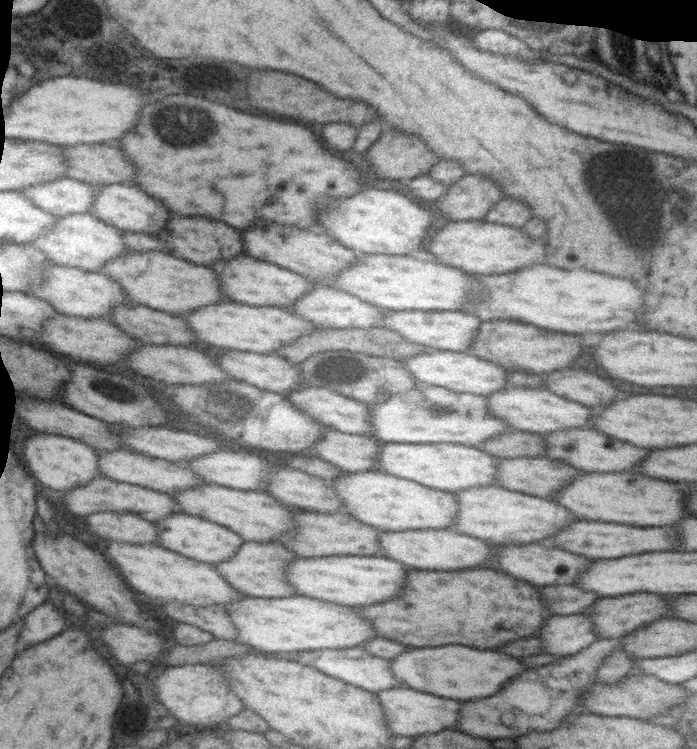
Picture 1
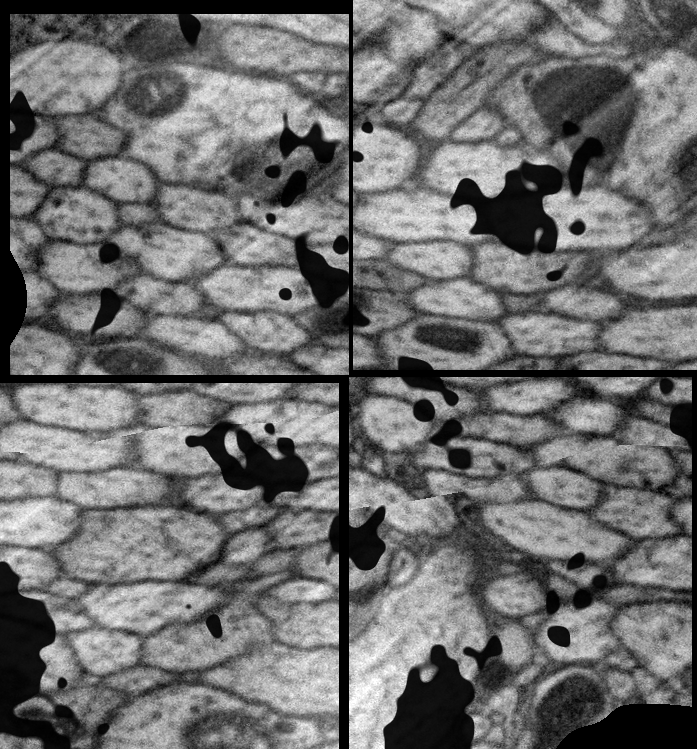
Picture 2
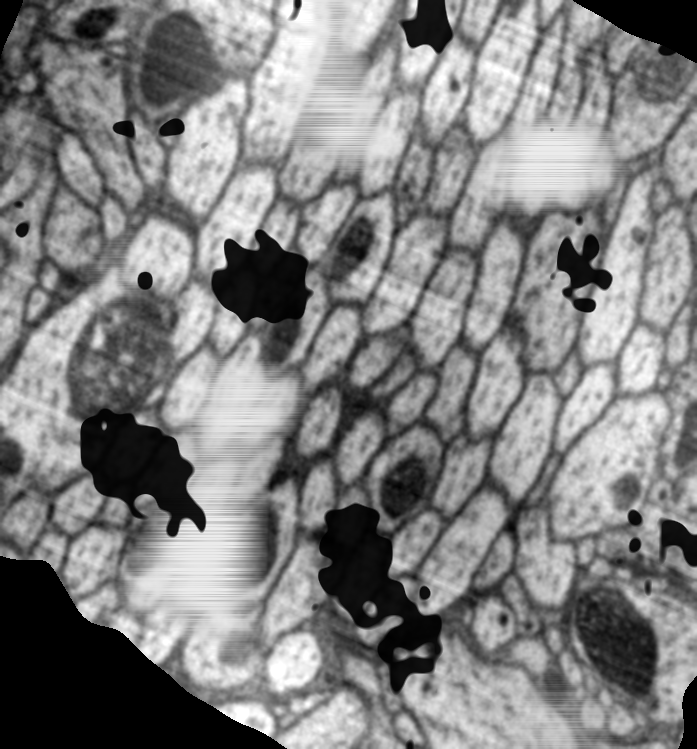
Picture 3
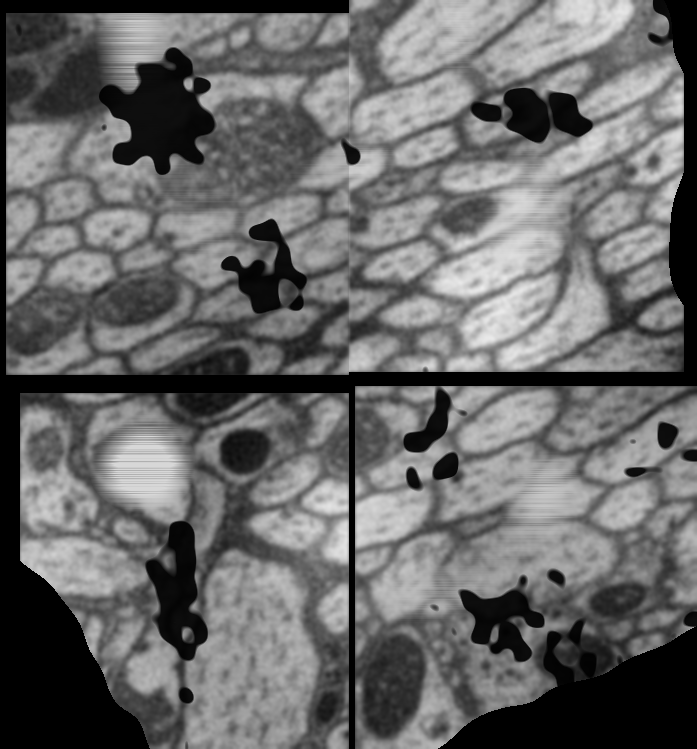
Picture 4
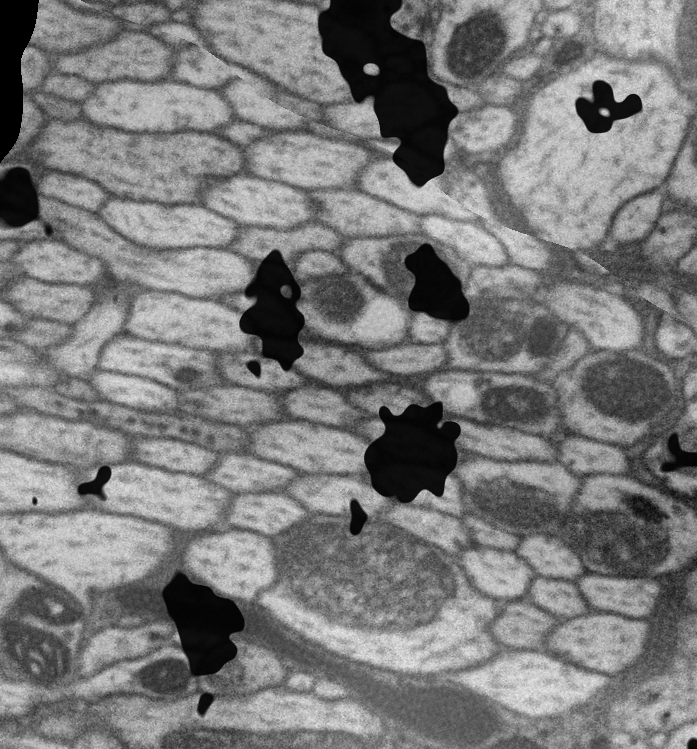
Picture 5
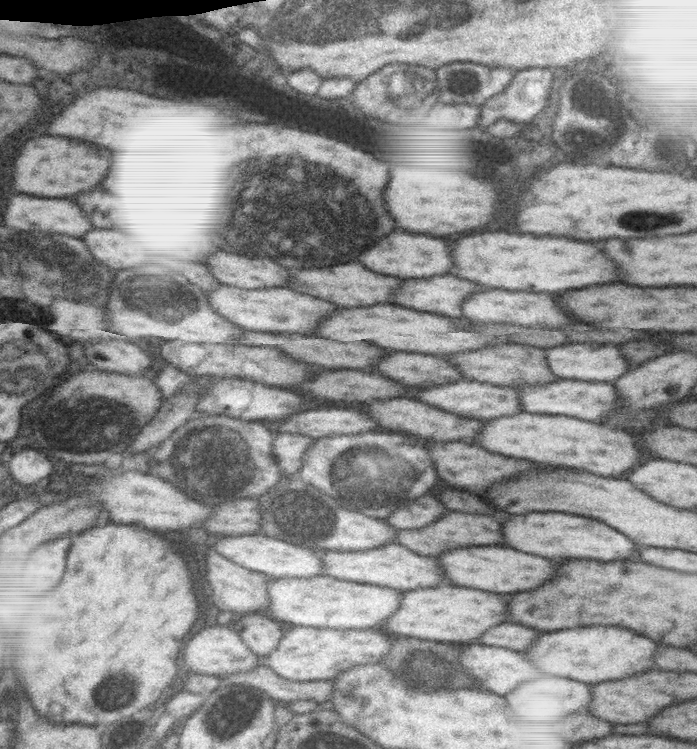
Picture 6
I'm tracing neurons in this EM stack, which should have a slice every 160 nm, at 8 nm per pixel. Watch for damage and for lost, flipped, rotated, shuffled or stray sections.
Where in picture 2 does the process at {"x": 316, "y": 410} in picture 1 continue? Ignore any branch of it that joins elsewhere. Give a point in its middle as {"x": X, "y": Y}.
{"x": 343, "y": 368}

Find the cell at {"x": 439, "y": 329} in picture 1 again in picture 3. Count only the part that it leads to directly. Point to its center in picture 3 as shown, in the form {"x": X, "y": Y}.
{"x": 279, "y": 232}

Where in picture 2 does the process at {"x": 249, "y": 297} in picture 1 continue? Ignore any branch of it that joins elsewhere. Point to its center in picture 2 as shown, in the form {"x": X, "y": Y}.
{"x": 243, "y": 243}

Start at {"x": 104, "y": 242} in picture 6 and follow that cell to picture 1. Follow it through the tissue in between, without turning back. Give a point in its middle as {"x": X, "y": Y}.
{"x": 79, "y": 241}

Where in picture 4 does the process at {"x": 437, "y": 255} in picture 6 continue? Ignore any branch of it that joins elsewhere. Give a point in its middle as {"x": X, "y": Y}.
{"x": 336, "y": 165}

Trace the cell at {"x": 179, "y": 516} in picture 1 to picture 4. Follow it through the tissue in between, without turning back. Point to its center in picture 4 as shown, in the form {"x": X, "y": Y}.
{"x": 331, "y": 498}

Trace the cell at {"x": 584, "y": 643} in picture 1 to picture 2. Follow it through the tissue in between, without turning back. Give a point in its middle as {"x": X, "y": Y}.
{"x": 246, "y": 547}

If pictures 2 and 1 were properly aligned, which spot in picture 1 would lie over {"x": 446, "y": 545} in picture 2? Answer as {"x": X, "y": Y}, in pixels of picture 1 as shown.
{"x": 97, "y": 597}

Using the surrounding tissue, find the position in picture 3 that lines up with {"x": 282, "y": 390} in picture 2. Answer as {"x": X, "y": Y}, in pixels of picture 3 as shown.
{"x": 447, "y": 103}

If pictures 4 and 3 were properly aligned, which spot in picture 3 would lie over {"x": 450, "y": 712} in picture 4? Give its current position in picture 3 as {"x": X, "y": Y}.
{"x": 671, "y": 602}

